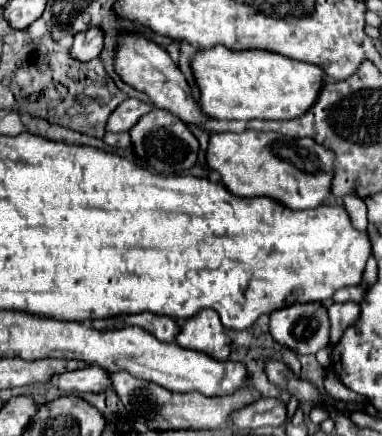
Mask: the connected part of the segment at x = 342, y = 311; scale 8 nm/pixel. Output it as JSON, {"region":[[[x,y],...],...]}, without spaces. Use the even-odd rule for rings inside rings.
{"region":[[[345,302],[345,304],[331,304],[329,308],[331,314],[331,344],[339,342],[341,334],[345,328],[349,328],[361,314],[361,306],[355,302]]]}

